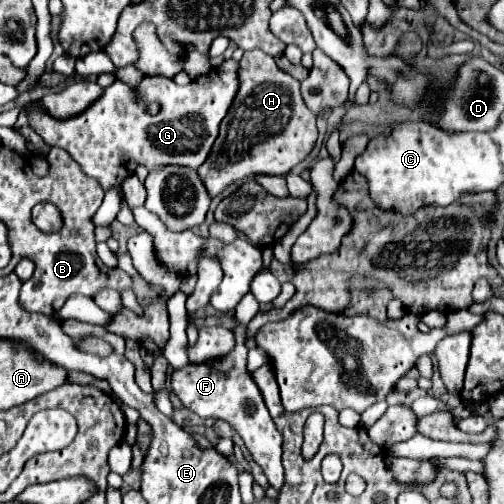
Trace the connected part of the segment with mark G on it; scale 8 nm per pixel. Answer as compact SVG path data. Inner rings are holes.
M225 60L219 68L195 78L187 86L177 86L173 78L165 76L145 76L137 88L115 80L81 116L59 122L41 110L31 110L31 126L49 146L67 150L83 172L97 178L105 190L111 186L119 188L121 182L135 172L137 164L145 164L149 170L167 164L199 168L199 164L207 160L219 124L237 94L237 66L235 60ZM135 90L141 92L139 102L135 100ZM153 100L161 104L157 116L149 116L145 110L145 104Z

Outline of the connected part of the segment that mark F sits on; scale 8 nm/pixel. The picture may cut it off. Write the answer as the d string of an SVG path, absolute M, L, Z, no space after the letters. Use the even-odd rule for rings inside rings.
M245 326L235 330L235 348L229 356L215 358L213 364L187 364L181 370L175 370L171 384L175 394L181 398L185 408L199 414L201 418L217 418L231 424L231 428L243 438L253 460L265 472L273 488L283 486L283 466L281 466L281 434L275 428L273 418L263 402L263 396L257 384L251 380L247 370L247 346L245 346Z

